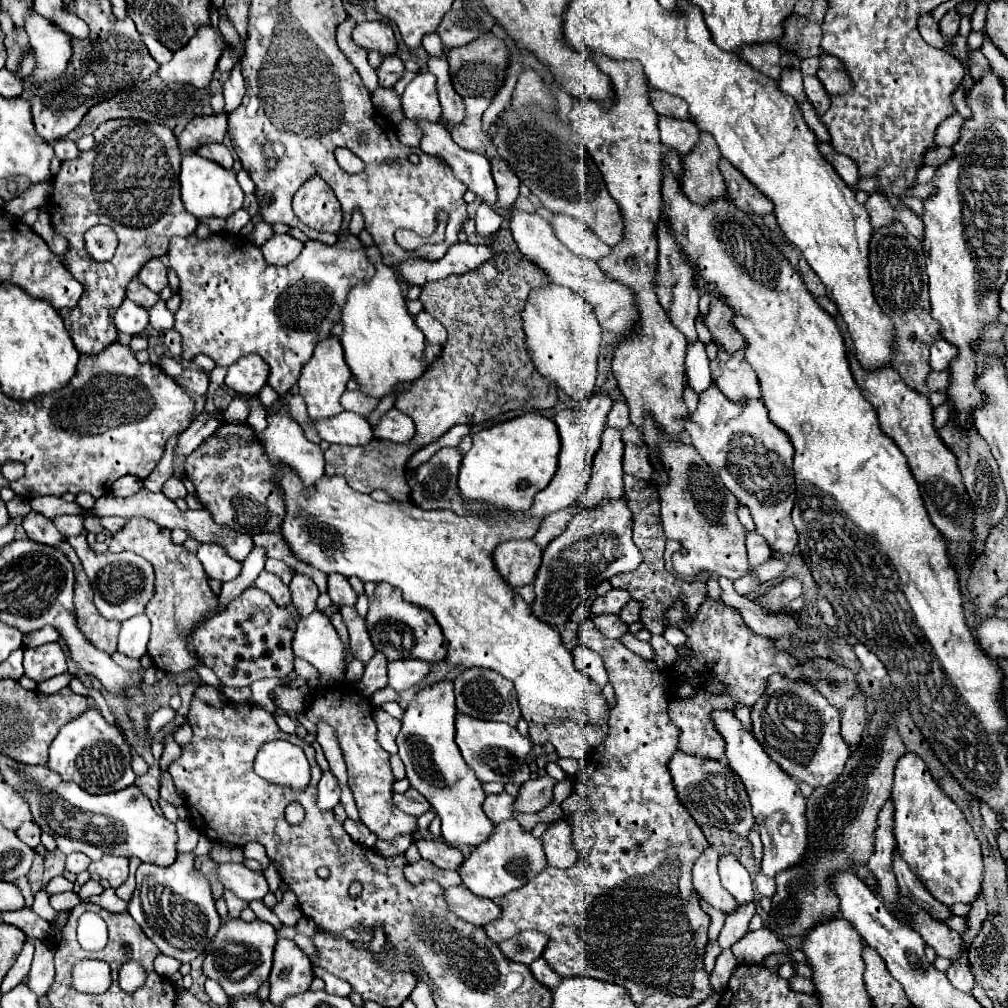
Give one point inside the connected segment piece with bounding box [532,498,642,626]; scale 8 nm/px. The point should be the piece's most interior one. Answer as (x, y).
(598, 543)

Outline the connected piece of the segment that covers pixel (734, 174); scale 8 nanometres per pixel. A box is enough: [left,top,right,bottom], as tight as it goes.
[720,158,774,214]

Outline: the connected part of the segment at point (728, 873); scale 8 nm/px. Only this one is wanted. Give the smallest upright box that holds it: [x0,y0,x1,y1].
[718,854,754,906]

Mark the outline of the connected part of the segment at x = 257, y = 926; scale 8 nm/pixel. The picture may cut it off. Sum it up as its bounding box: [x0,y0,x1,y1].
[202,918,276,996]

